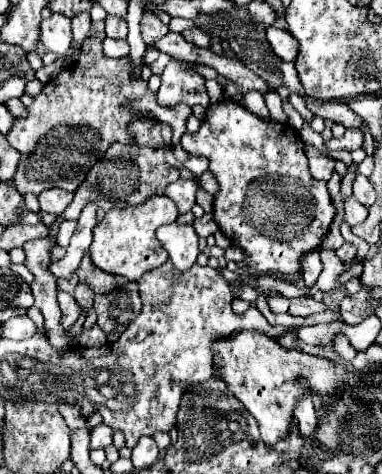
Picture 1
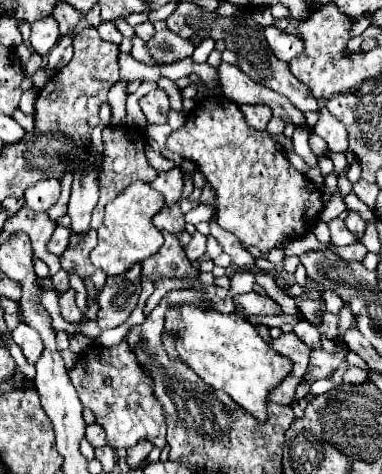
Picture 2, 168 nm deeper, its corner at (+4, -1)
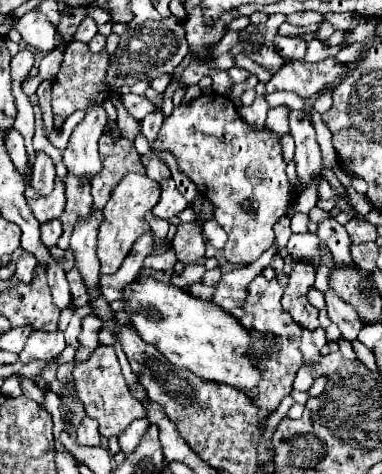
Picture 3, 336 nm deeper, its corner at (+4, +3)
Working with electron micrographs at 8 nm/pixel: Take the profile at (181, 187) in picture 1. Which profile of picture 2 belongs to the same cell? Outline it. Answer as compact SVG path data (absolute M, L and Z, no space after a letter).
M169 169L169 171L165 171L165 173L159 173L157 179L151 181L151 187L157 189L159 193L163 193L167 205L179 201L179 199L181 199L181 191L183 191L181 171L179 171L179 169Z

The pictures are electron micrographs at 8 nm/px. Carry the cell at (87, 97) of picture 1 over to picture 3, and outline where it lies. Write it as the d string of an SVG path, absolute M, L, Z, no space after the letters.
M71 41L71 45L67 45L65 49L65 57L61 63L61 69L57 73L57 77L53 79L53 123L55 125L63 125L65 119L77 111L77 109L89 109L91 105L95 105L95 101L103 101L103 85L107 85L103 81L103 77L107 77L107 65L109 65L109 53L101 51L101 53L91 53L87 43L81 41Z

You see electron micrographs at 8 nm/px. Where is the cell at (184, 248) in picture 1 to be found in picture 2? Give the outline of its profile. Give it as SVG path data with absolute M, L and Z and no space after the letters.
M179 201L173 203L173 205L163 205L163 209L153 217L153 225L157 229L167 229L173 235L183 231L185 219L183 219L183 211L179 207Z

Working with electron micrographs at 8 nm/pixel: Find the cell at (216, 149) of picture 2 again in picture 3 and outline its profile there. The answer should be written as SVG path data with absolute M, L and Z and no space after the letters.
M213 93L175 107L163 121L153 147L169 149L179 169L213 203L215 221L229 235L223 251L227 261L249 265L271 247L273 225L295 203L277 133L255 133L241 119L231 99Z

